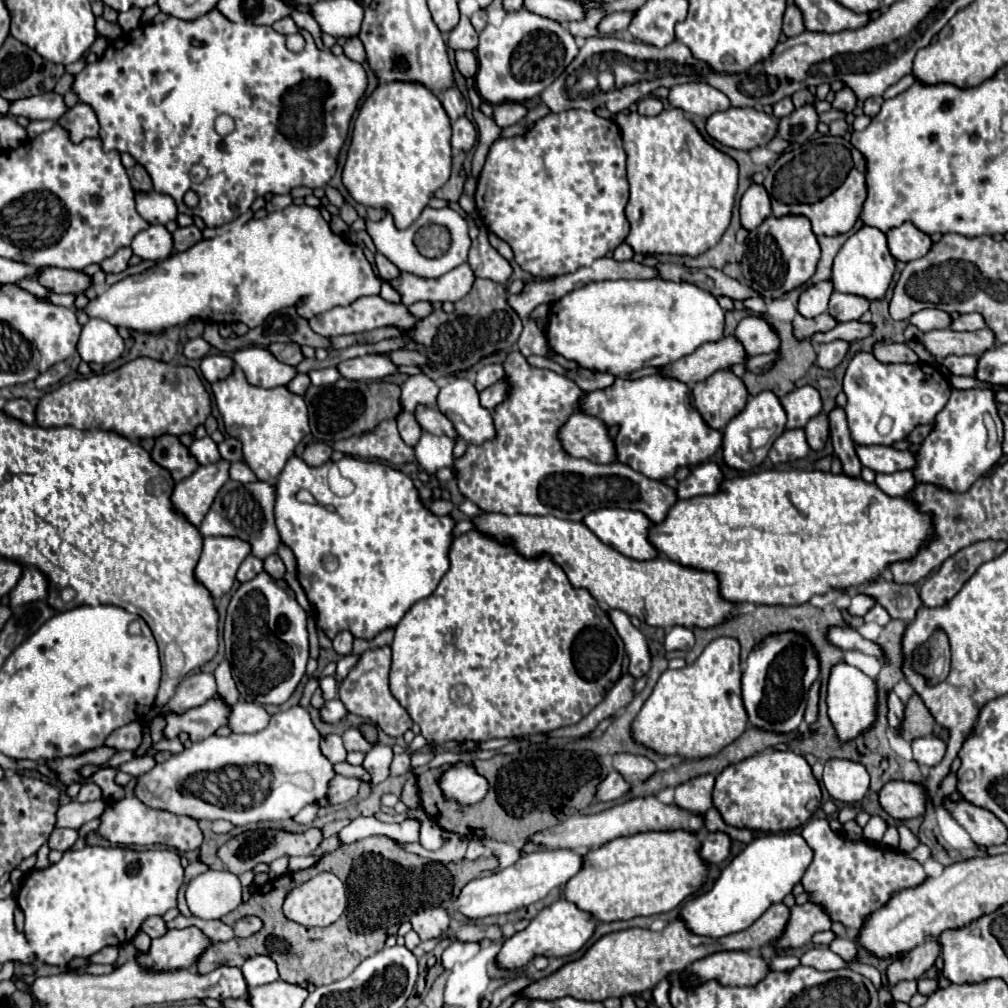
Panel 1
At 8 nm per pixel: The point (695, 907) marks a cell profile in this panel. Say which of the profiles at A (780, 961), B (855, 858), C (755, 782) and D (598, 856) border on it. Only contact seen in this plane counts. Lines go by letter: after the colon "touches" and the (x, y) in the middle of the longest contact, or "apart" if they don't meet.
A: apart
B: touches (812, 855)
C: touches (776, 832)
D: touches (689, 897)

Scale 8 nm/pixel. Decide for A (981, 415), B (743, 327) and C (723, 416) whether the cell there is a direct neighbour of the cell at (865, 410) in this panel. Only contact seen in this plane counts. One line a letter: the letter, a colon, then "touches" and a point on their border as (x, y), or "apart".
A: touches (944, 406)
B: apart
C: apart

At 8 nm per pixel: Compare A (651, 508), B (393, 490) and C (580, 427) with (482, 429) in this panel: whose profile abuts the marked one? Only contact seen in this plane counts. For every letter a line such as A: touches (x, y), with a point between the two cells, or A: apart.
A: touches (487, 439)
B: apart
C: apart

